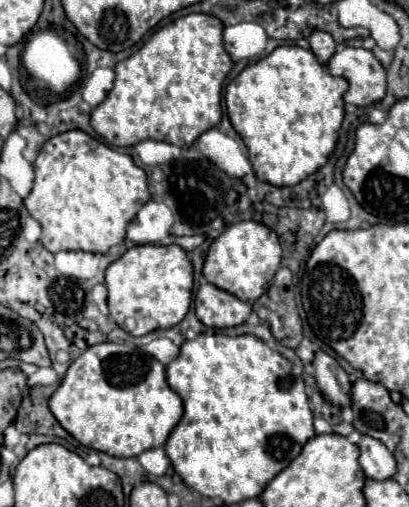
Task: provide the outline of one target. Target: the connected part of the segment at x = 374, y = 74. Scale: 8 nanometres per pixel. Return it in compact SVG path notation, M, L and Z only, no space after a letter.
M340 47L328 61L328 71L348 81L346 103L364 107L386 95L386 71L368 49Z

